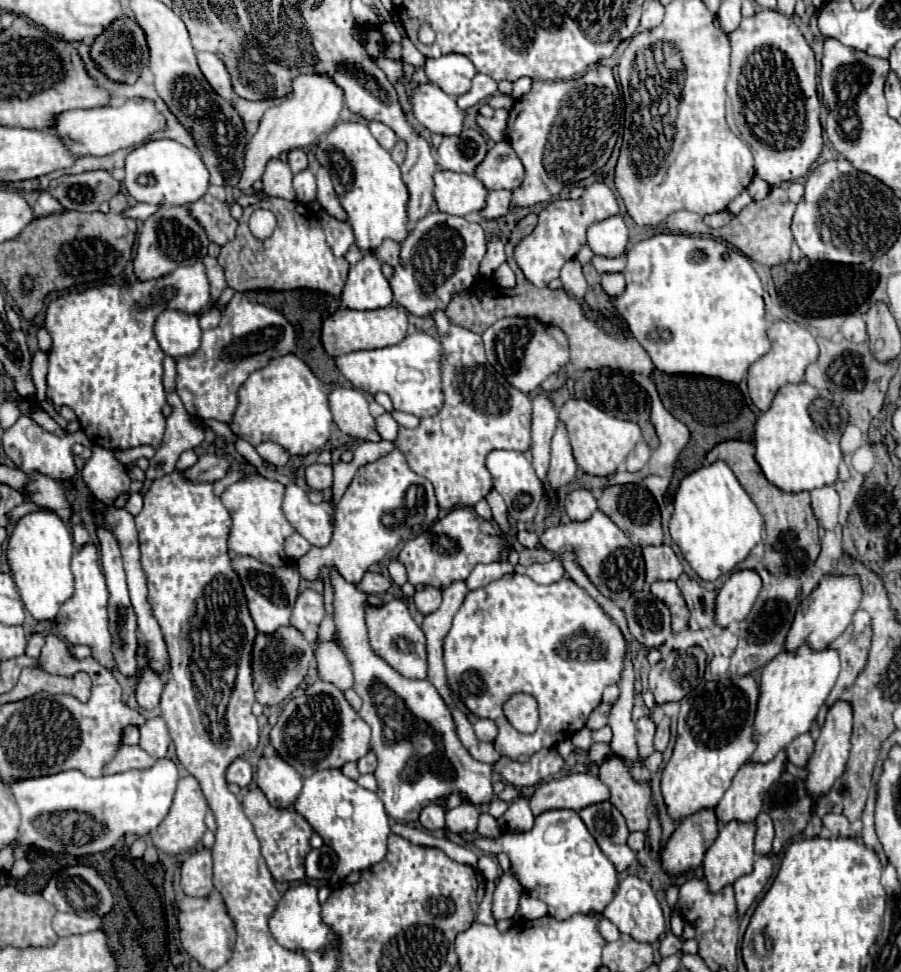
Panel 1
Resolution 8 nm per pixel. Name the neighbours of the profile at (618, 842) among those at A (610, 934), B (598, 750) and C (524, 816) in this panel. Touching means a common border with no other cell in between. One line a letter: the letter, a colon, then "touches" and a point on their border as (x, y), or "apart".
A: apart
B: apart
C: apart

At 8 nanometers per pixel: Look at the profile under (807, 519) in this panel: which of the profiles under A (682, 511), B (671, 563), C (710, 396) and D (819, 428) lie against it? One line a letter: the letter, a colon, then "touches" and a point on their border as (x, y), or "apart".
A: touches (744, 491)
B: apart
C: touches (726, 440)
D: touches (768, 479)

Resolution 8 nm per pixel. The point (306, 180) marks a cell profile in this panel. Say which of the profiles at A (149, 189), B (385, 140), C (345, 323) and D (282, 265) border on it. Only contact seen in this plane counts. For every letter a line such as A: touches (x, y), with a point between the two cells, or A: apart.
A: apart
B: apart
C: apart
D: touches (302, 202)

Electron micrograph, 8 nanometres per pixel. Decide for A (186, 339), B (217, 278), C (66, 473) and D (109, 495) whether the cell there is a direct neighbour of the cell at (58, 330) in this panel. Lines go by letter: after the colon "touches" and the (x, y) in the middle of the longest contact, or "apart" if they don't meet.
A: touches (156, 318)
B: touches (208, 280)
C: touches (87, 436)
D: touches (104, 447)

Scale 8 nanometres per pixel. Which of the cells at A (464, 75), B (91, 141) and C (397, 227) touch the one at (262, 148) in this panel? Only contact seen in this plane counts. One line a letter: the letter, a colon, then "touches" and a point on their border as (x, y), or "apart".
A: apart
B: apart
C: touches (321, 136)

